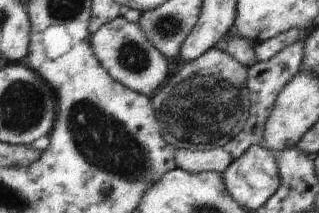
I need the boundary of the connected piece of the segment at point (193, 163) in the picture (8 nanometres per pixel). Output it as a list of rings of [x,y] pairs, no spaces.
[[[172,147],[172,154],[174,154],[177,168],[192,174],[202,172],[222,173],[233,161],[223,147],[203,151],[189,151]]]

